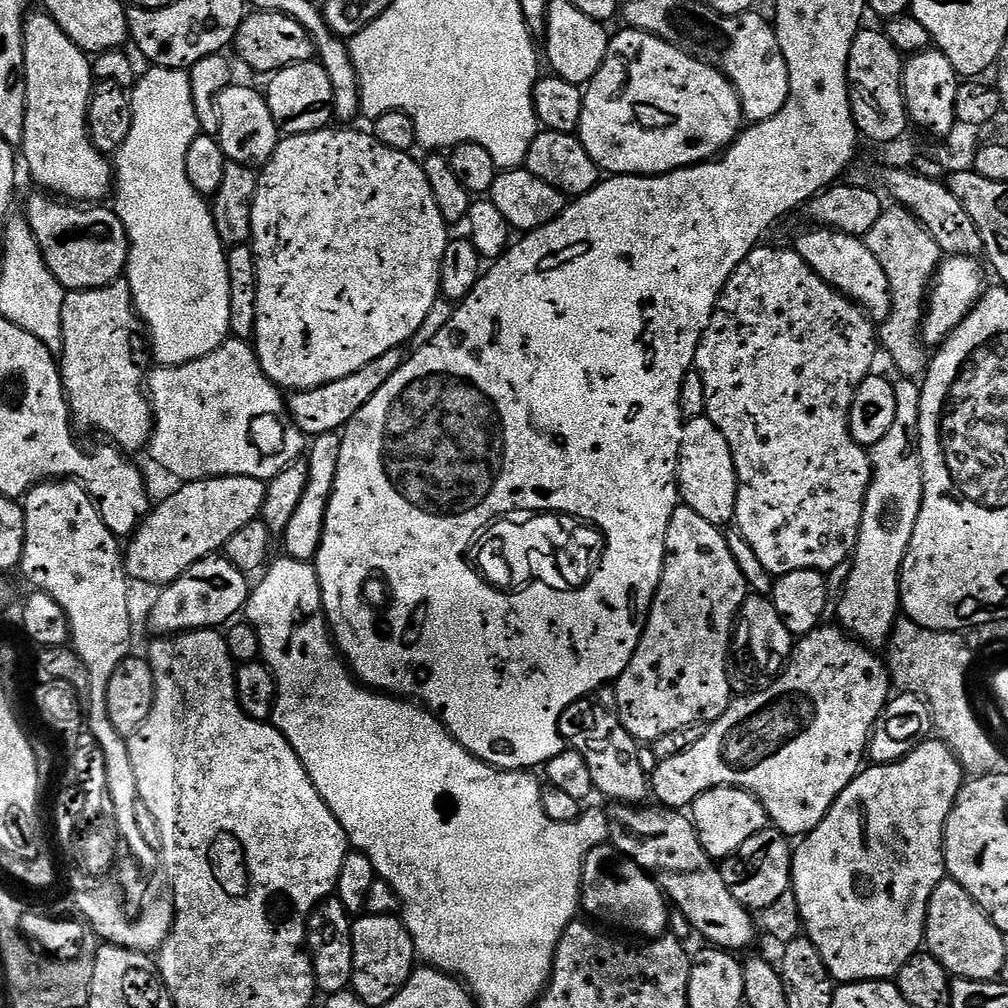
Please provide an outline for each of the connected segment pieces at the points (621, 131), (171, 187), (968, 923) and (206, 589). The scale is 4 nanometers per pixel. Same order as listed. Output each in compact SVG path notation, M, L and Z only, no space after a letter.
M625 27L623 31L617 36L615 33L609 39L608 53L598 70L598 74L594 74L594 78L583 89L584 105L582 106L578 139L582 142L586 154L590 154L590 158L594 158L596 165L605 173L617 176L661 176L664 172L690 168L693 164L702 164L719 157L725 148L736 141L736 137L740 135L742 125L745 123L740 99L731 82L725 78L724 73L719 68L713 68L711 64L705 64L704 61L697 60L696 57L670 46L670 42L666 42L654 34L639 32L637 28L629 27Z
M179 68L147 69L145 76L141 75L131 89L132 98L132 125L130 126L130 138L117 152L114 153L114 211L116 216L124 224L128 235L128 266L126 279L132 291L132 303L135 311L146 325L146 331L150 337L150 352L157 365L165 368L176 368L179 364L194 362L206 354L210 354L216 348L224 345L230 336L230 274L228 273L228 253L226 245L218 238L218 230L214 226L214 218L209 201L200 195L194 186L190 186L190 178L186 174L186 154L190 146L196 140L200 132L200 123L194 114L194 98L190 94L190 78L188 72Z
M946 878L936 887L930 898L928 922L926 925L926 948L953 977L962 980L994 980L1002 970L1002 954L1006 951L1005 933L999 932L994 922L966 894L966 890L954 879Z
M213 554L194 562L173 584L159 589L160 597L152 604L152 628L161 637L201 628L219 629L245 611L250 591L249 577L238 570L223 554Z

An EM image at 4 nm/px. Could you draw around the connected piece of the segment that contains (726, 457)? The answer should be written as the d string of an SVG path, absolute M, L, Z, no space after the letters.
M707 415L687 421L680 439L680 465L676 467L676 479L683 507L694 510L717 526L731 525L736 518L738 486L734 458L730 454L730 442L722 438L722 430L714 426Z

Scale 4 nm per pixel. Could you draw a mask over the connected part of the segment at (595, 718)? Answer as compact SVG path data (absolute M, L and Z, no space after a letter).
M615 687L599 688L571 704L560 719L560 737L571 751L586 758L592 787L605 796L605 801L640 806L647 801L644 799L649 799L650 778L638 763L641 745L629 734L626 726L622 726Z

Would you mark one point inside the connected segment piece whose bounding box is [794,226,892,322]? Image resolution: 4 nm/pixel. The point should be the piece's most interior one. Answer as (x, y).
(844, 261)

